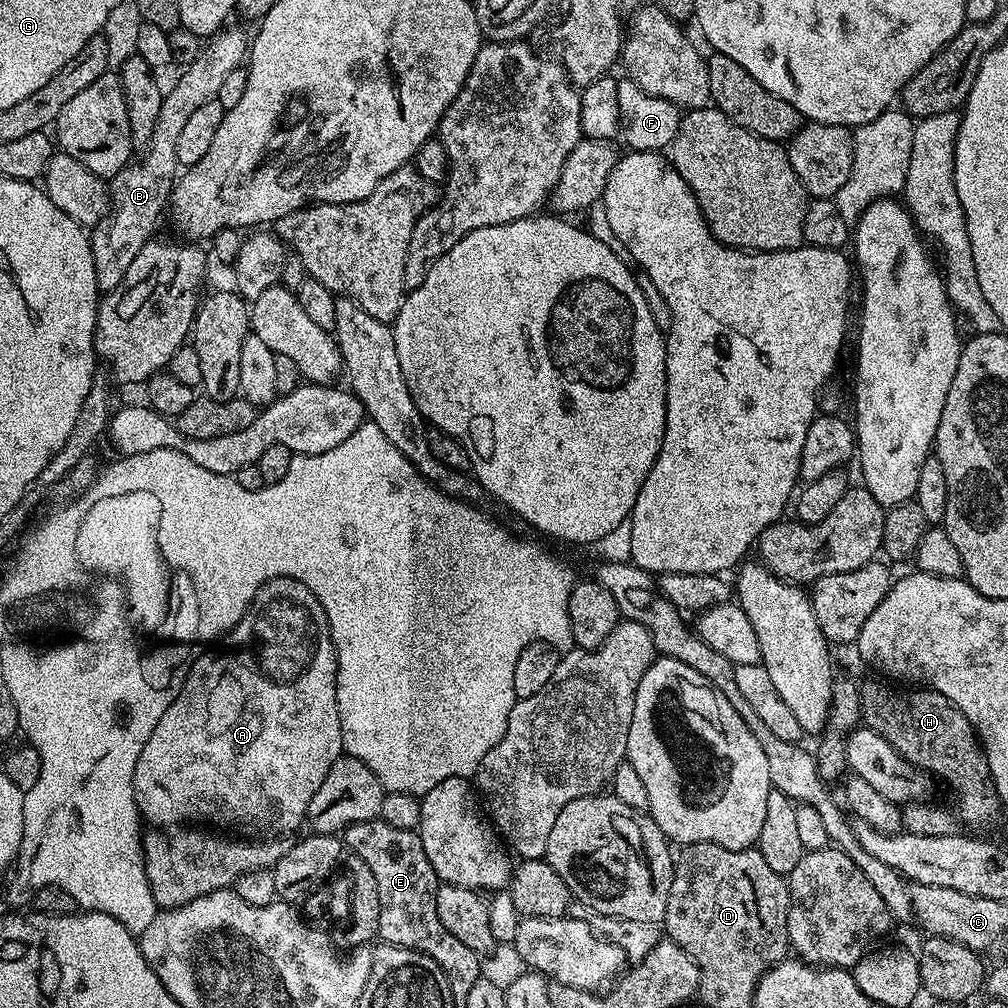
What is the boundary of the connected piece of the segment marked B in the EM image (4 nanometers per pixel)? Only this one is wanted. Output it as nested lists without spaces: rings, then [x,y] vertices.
[[[232,27],[221,28],[214,38],[209,39],[201,47],[198,58],[194,58],[194,62],[181,71],[184,73],[173,82],[172,89],[164,92],[162,110],[158,112],[158,122],[154,122],[154,134],[141,155],[144,157],[129,163],[117,176],[111,177],[108,213],[90,232],[94,278],[101,293],[114,290],[114,286],[126,278],[130,262],[138,258],[138,250],[142,250],[142,246],[146,246],[157,235],[156,223],[163,212],[165,215],[170,204],[172,185],[178,179],[178,137],[190,114],[194,114],[198,106],[206,106],[206,102],[216,99],[226,74],[234,74],[234,70],[245,63],[250,51],[249,33]]]

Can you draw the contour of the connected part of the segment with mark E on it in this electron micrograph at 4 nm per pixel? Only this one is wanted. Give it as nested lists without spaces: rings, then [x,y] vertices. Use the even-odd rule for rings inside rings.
[[[379,818],[358,822],[344,829],[342,844],[356,855],[357,861],[370,866],[374,883],[378,885],[378,930],[379,939],[385,944],[402,946],[426,954],[435,961],[442,958],[472,958],[475,953],[442,926],[438,918],[436,890],[438,881],[426,850],[422,850],[422,838],[416,830],[398,830]]]

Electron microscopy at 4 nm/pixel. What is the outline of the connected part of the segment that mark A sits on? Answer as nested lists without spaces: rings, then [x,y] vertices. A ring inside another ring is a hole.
[[[283,576],[283,577],[282,577],[282,578],[274,578],[274,579],[273,579],[273,580],[272,580],[272,581],[270,581],[270,582],[269,582],[269,583],[267,583],[267,584],[263,584],[263,585],[262,585],[262,587],[261,587],[261,588],[259,588],[259,590],[258,590],[258,591],[257,591],[257,592],[256,592],[256,599],[255,599],[255,600],[253,600],[253,601],[252,601],[252,607],[251,607],[251,608],[249,608],[249,609],[248,609],[248,611],[247,611],[247,612],[245,612],[245,613],[244,613],[244,617],[243,617],[243,618],[242,618],[242,619],[241,619],[241,620],[240,620],[240,621],[238,621],[238,623],[237,623],[237,624],[236,624],[236,625],[234,625],[234,627],[232,627],[232,628],[231,628],[231,630],[229,630],[229,632],[228,632],[228,633],[226,633],[226,635],[225,635],[225,636],[224,636],[224,637],[223,637],[223,640],[222,640],[222,643],[221,643],[221,644],[220,644],[220,645],[219,645],[219,647],[220,647],[220,646],[221,646],[221,648],[220,648],[220,649],[218,649],[218,650],[217,650],[217,652],[212,652],[212,651],[213,651],[213,650],[208,650],[208,651],[205,651],[205,652],[204,652],[204,653],[203,653],[203,654],[201,654],[201,655],[199,655],[199,656],[197,656],[197,658],[196,658],[196,661],[194,661],[194,663],[192,663],[192,668],[191,668],[191,670],[190,670],[190,671],[188,671],[188,677],[187,677],[187,678],[186,678],[186,682],[185,682],[185,683],[184,683],[184,685],[183,685],[183,686],[182,686],[182,690],[181,690],[181,691],[180,691],[180,693],[179,693],[179,694],[178,694],[178,698],[174,698],[174,702],[170,702],[170,706],[166,706],[166,714],[162,714],[162,718],[158,718],[158,726],[154,726],[154,734],[150,734],[150,742],[146,742],[146,746],[142,746],[142,754],[141,754],[141,755],[140,755],[140,757],[139,757],[139,758],[138,758],[138,766],[134,766],[134,778],[133,778],[133,779],[132,779],[132,785],[133,785],[133,786],[134,786],[134,794],[135,794],[135,795],[136,795],[136,809],[138,809],[138,810],[139,810],[139,812],[140,812],[140,814],[141,814],[141,817],[143,817],[143,819],[144,819],[144,820],[145,820],[145,821],[147,821],[147,823],[148,823],[148,820],[149,820],[149,822],[150,822],[150,823],[152,823],[152,824],[149,824],[149,825],[152,825],[152,826],[155,826],[155,827],[156,827],[156,828],[157,828],[157,829],[160,829],[160,830],[172,830],[172,829],[175,829],[175,828],[176,828],[176,827],[177,827],[177,826],[212,826],[212,825],[208,825],[208,824],[233,824],[233,826],[234,826],[234,827],[236,827],[236,828],[237,828],[237,830],[238,830],[238,831],[240,831],[240,832],[237,832],[237,833],[240,833],[240,834],[243,834],[243,835],[244,835],[244,836],[245,836],[245,837],[248,837],[248,838],[252,838],[252,837],[255,837],[255,836],[256,836],[256,835],[257,835],[257,834],[267,834],[267,835],[268,835],[268,836],[269,836],[269,837],[272,837],[272,838],[276,838],[276,837],[279,837],[279,836],[280,836],[280,835],[281,835],[281,834],[288,834],[288,833],[284,833],[284,832],[292,832],[292,831],[294,831],[294,830],[295,830],[295,828],[296,828],[296,827],[298,827],[298,826],[299,826],[299,824],[300,824],[300,823],[301,823],[301,824],[302,824],[302,825],[303,825],[303,824],[304,824],[304,823],[305,823],[305,820],[306,820],[306,817],[307,817],[307,815],[308,815],[308,807],[309,807],[309,806],[310,806],[310,798],[311,798],[311,797],[312,797],[312,792],[313,792],[313,791],[314,791],[314,790],[318,790],[318,786],[322,786],[322,781],[324,781],[324,779],[325,779],[325,778],[326,778],[326,774],[327,774],[327,773],[328,773],[328,768],[329,768],[329,766],[331,766],[331,765],[332,765],[332,764],[333,764],[333,763],[334,763],[334,762],[335,762],[335,760],[336,760],[336,758],[337,758],[337,755],[338,755],[338,754],[340,754],[340,753],[343,753],[343,752],[344,752],[344,743],[343,743],[343,742],[342,742],[342,722],[341,722],[341,721],[340,721],[340,720],[337,720],[337,718],[336,718],[336,651],[335,651],[335,650],[334,650],[334,642],[333,642],[333,641],[332,641],[332,639],[331,639],[331,638],[330,638],[330,628],[329,628],[329,626],[328,626],[328,616],[327,616],[327,615],[326,615],[326,614],[325,614],[325,612],[324,612],[324,611],[323,611],[323,610],[322,610],[322,606],[321,606],[321,605],[320,605],[320,603],[319,603],[319,602],[318,602],[318,598],[314,598],[314,594],[313,594],[313,593],[312,593],[312,591],[310,591],[310,589],[308,589],[308,588],[307,588],[307,586],[306,586],[306,585],[305,585],[305,584],[304,584],[304,583],[302,583],[302,582],[301,582],[301,580],[295,580],[295,579],[294,579],[294,578],[290,578],[290,577],[289,577],[289,576]]]

